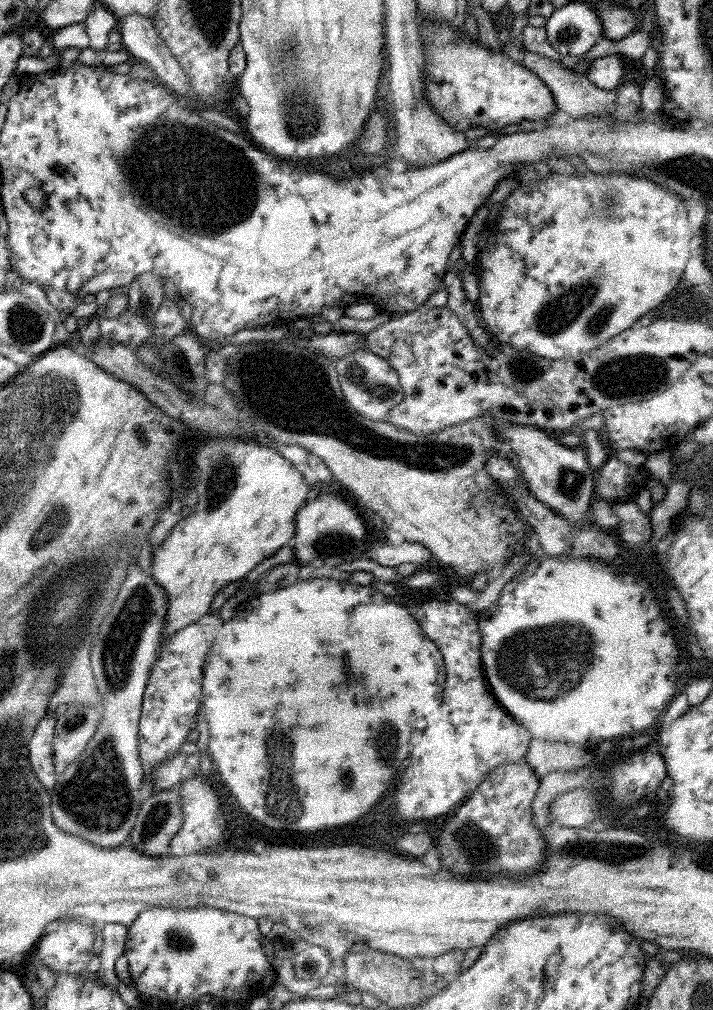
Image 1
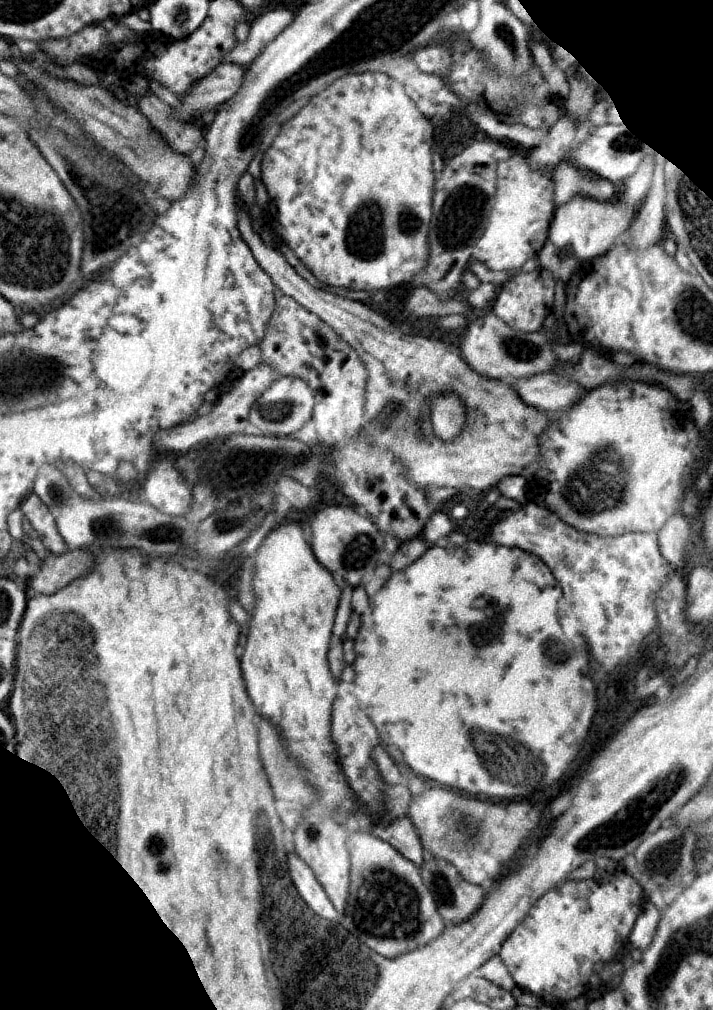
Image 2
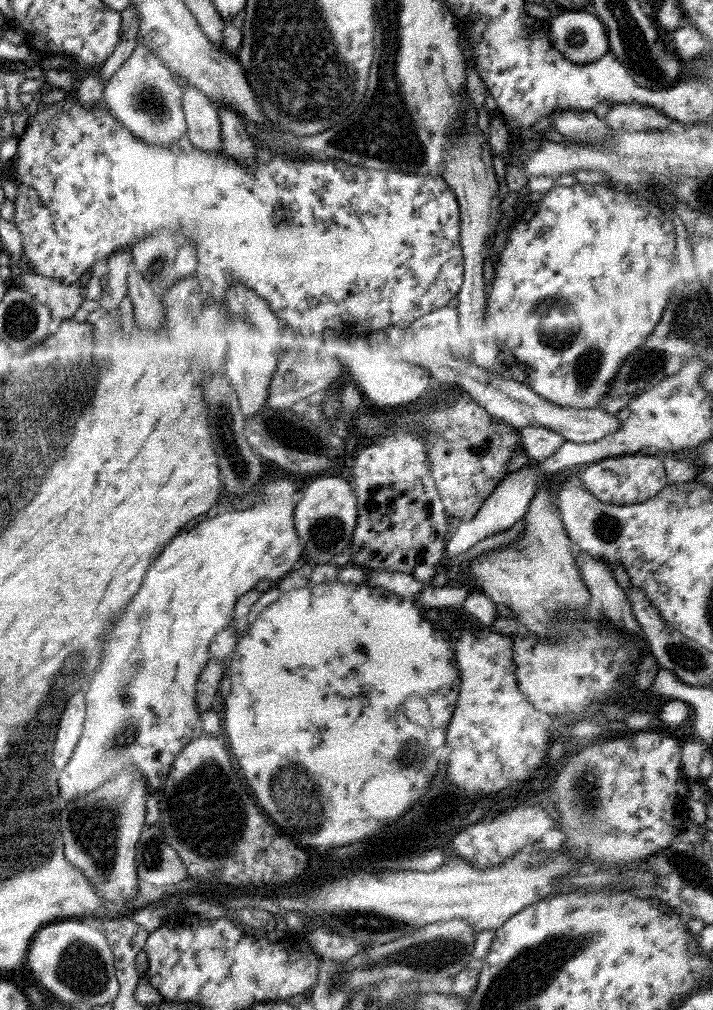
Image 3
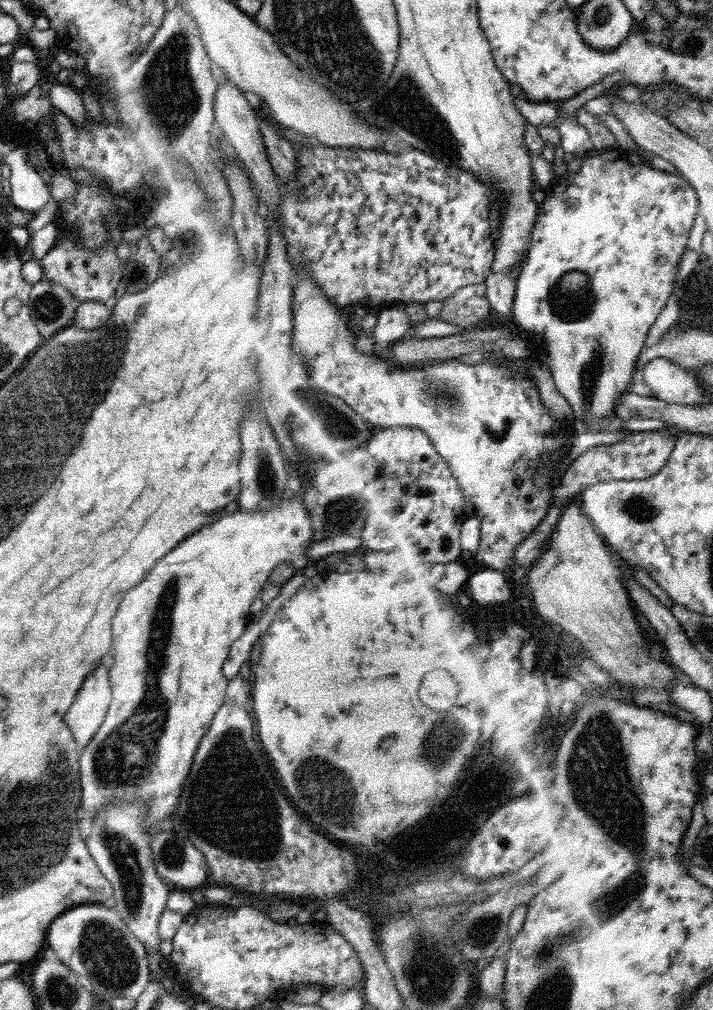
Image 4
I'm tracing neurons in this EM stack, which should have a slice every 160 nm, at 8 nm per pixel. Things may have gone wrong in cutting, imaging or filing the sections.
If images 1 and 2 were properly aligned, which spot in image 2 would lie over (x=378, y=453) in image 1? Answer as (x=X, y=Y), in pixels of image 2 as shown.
(x=335, y=453)

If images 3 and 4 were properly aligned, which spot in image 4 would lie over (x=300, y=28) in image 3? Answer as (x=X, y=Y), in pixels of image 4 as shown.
(x=319, y=2)

